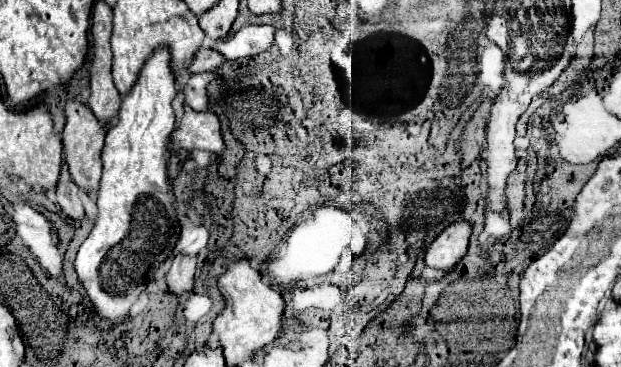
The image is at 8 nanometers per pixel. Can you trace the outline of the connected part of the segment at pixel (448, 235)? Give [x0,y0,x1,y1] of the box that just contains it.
[425,219,471,269]

